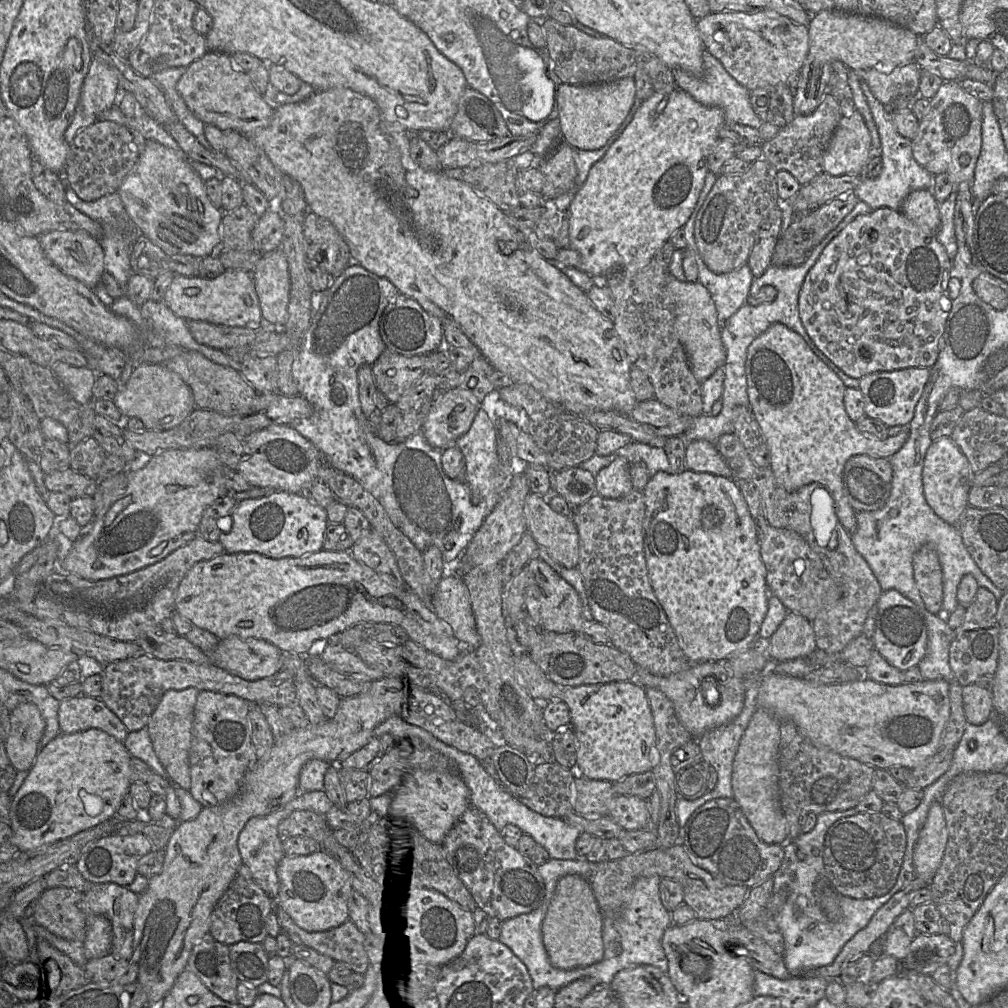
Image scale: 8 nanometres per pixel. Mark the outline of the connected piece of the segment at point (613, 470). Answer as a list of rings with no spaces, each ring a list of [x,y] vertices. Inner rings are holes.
[[[618,457],[603,468],[595,477],[596,493],[605,498],[617,499],[633,491],[630,465],[626,458]]]

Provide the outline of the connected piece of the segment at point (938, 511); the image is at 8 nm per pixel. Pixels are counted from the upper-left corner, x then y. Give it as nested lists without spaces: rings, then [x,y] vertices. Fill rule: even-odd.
[[[941,437],[932,441],[923,463],[922,486],[927,504],[933,512],[951,525],[957,525],[968,505],[971,470],[969,462],[951,437]]]

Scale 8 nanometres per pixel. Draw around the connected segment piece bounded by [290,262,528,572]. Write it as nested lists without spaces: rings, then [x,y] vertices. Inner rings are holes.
[[[354,262],[341,275],[332,278],[331,286],[322,293],[319,309],[311,318],[292,365],[298,395],[307,399],[314,411],[308,418],[293,420],[290,426],[315,445],[327,464],[353,477],[371,493],[382,505],[394,526],[421,552],[430,546],[438,547],[448,572],[449,567],[455,564],[458,556],[467,548],[487,516],[492,513],[502,494],[509,487],[514,474],[525,473],[528,464],[518,456],[513,457],[512,466],[500,464],[497,454],[498,430],[480,406],[470,430],[452,445],[459,447],[464,455],[463,470],[466,483],[446,475],[442,466],[442,451],[428,443],[422,430],[402,442],[394,443],[386,443],[371,432],[359,401],[357,372],[361,365],[372,366],[386,349],[379,331],[380,318],[385,308],[402,293],[388,279],[379,277]],[[473,491],[481,493],[482,501],[478,505],[471,501]]]

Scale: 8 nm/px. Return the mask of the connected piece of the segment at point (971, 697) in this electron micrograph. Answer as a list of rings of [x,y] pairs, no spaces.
[[[972,683],[962,688],[963,708],[967,722],[985,723],[994,714],[992,692]]]

